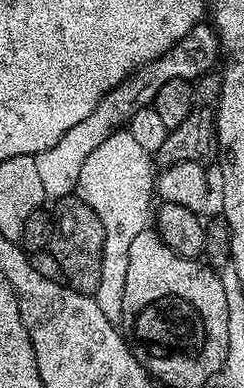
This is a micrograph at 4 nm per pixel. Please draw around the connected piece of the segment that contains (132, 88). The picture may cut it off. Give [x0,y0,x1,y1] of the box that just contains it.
[35,22,220,200]

